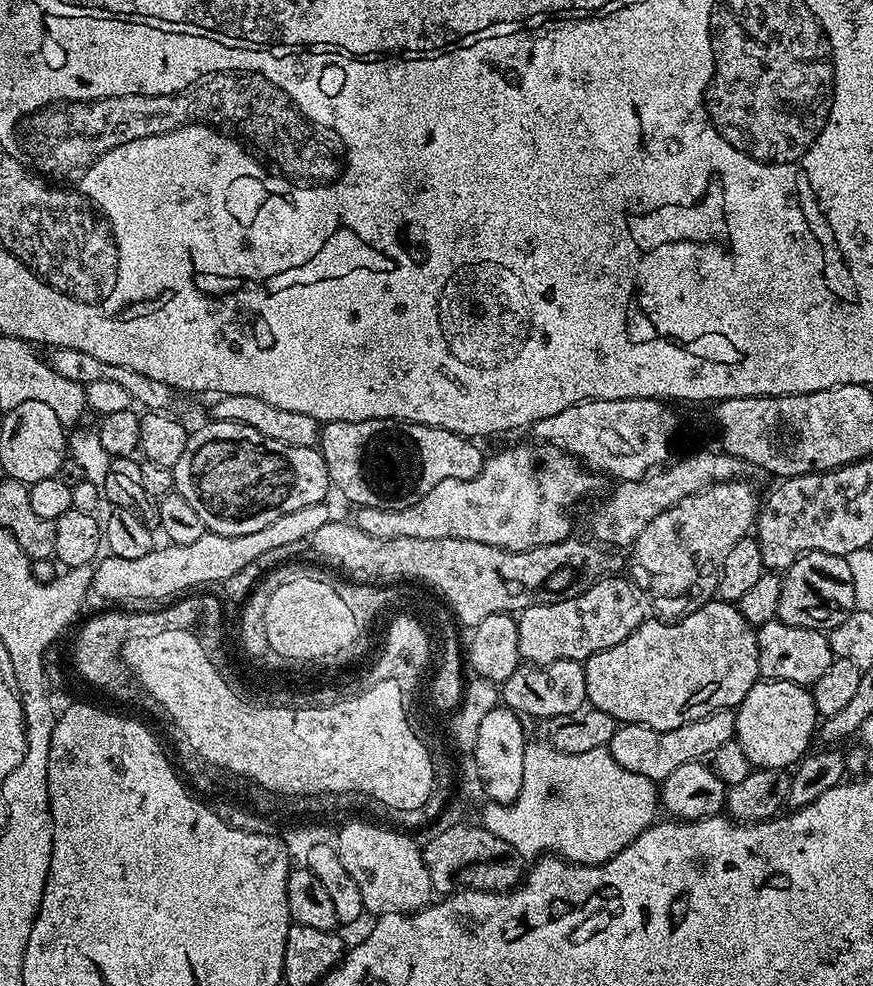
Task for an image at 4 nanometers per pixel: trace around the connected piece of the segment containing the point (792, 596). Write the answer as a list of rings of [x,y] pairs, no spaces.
[[[824,551],[801,553],[799,559],[785,571],[782,582],[777,619],[784,625],[827,632],[855,611],[853,578],[847,557]]]

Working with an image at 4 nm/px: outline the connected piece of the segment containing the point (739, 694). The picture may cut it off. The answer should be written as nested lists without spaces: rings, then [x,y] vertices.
[[[713,598],[675,622],[655,619],[645,619],[618,646],[610,646],[610,650],[602,650],[588,659],[584,664],[587,703],[610,714],[620,724],[641,724],[659,732],[674,730],[722,708],[739,708],[742,698],[761,679],[756,628],[742,618],[739,607]]]

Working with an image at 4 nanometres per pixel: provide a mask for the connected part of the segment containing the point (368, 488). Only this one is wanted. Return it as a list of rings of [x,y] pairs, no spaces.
[[[330,420],[322,428],[322,451],[328,467],[328,477],[333,485],[360,508],[381,508],[397,512],[406,506],[414,506],[438,482],[469,480],[482,470],[486,456],[480,453],[475,439],[459,436],[438,426],[411,424],[405,420]]]

